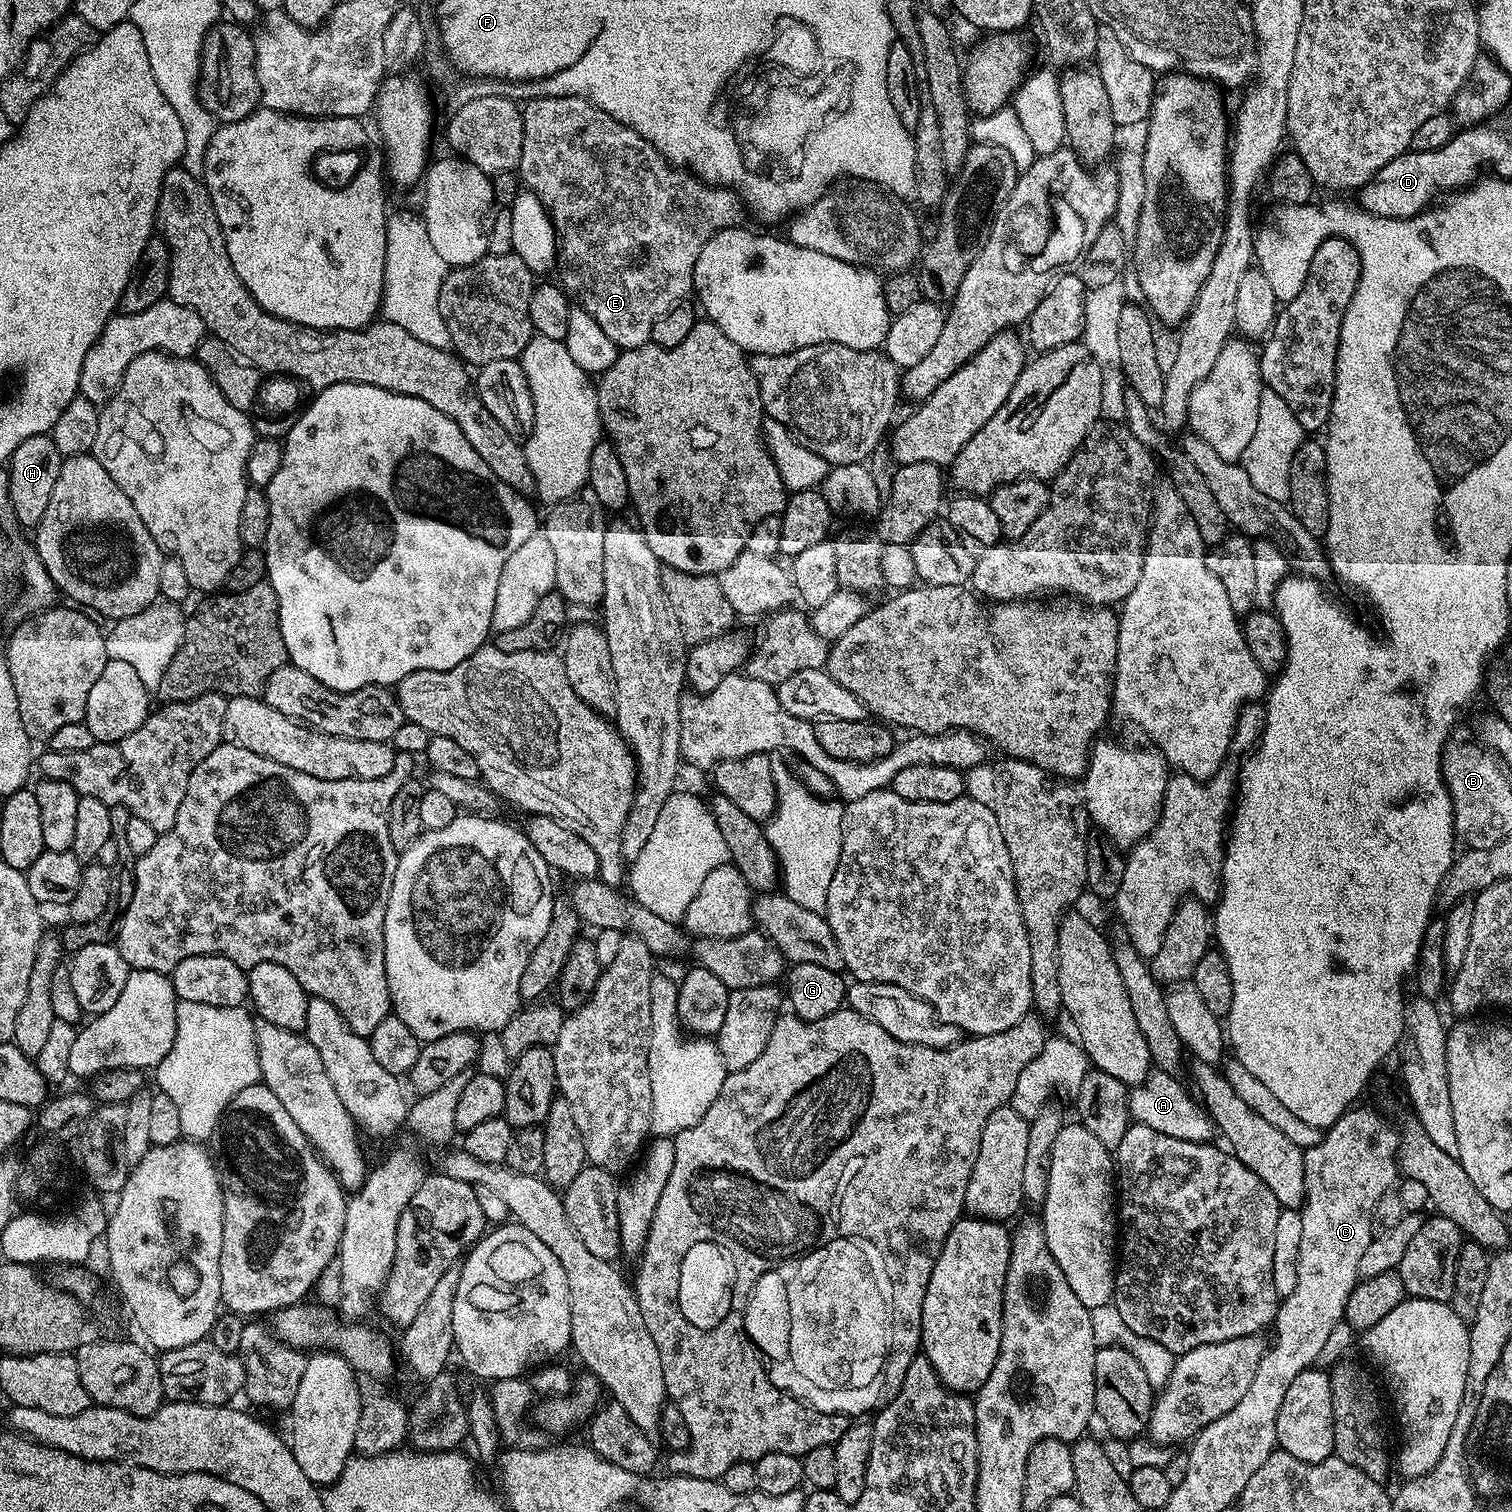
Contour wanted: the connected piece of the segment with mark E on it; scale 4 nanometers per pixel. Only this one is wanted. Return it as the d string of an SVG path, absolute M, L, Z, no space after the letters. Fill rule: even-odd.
M555 96L554 98L538 98L537 100L529 100L523 105L522 111L524 117L522 118L522 158L520 159L520 166L518 175L524 179L523 187L529 192L533 192L538 199L548 209L552 224L556 228L556 235L558 237L558 252L562 257L562 264L564 260L564 280L562 279L563 287L566 289L569 297L574 298L575 303L583 308L585 312L590 314L590 318L594 318L594 322L598 322L598 326L602 326L602 334L606 334L606 338L610 338L610 342L616 344L617 349L623 350L625 348L637 348L643 344L649 343L652 338L652 331L654 330L654 322L658 322L658 318L662 318L662 314L666 314L670 309L675 308L677 304L685 299L684 295L693 291L692 275L694 274L694 262L698 262L698 254L702 254L702 246L706 246L706 242L710 242L710 238L714 234L718 234L724 228L734 228L741 223L740 220L746 213L746 204L739 192L733 190L728 186L721 186L719 184L707 184L705 180L701 180L699 176L675 165L668 161L666 157L659 152L653 144L646 138L642 138L642 134L638 134L638 130L630 130L630 126L626 126L622 122L618 122L614 118L610 118L610 114L606 114L606 110L602 110L598 106L594 106L590 101L584 99L583 96Z

